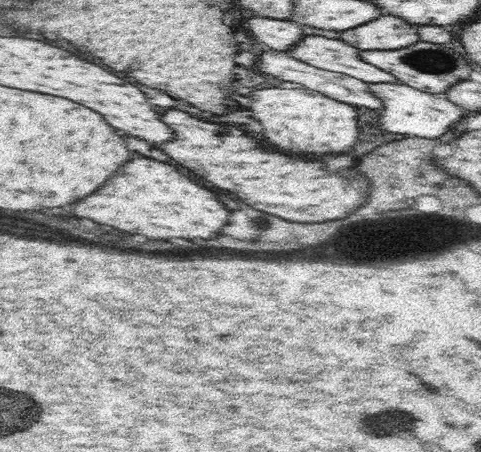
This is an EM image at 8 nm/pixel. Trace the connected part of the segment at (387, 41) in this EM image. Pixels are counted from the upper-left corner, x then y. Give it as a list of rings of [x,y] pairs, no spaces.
[[[379,16],[369,24],[341,32],[341,40],[359,50],[397,50],[419,42],[417,30],[401,18]]]

